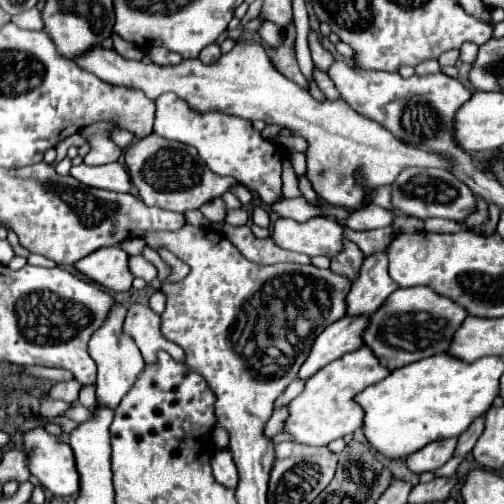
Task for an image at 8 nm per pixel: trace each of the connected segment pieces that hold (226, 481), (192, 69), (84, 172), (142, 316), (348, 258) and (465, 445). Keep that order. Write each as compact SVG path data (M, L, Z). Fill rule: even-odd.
M218 450L212 458L212 470L214 478L226 486L226 488L236 488L238 486L238 470L232 460L232 454L228 450Z
M236 44L228 54L210 66L202 64L200 60L182 60L178 66L158 66L146 60L126 60L118 52L104 50L100 46L92 48L76 62L84 70L96 74L102 82L142 90L150 100L156 100L164 92L174 92L178 98L188 102L192 110L200 110L202 114L218 108L222 114L244 120L260 120L264 116L262 122L278 124L290 130L294 136L302 136L308 142L306 176L312 182L314 192L328 204L344 206L348 210L362 208L362 192L366 188L392 184L408 166L442 170L450 170L452 166L450 160L438 154L424 152L396 140L378 122L354 112L344 100L320 102L312 98L306 88L284 78L272 66L260 44ZM204 68L208 76L204 76ZM356 174L362 176L362 184L356 182Z
M110 162L104 166L86 166L86 164L72 166L70 176L92 188L114 190L114 192L130 190L130 176L122 162Z
M140 302L130 304L130 310L124 322L124 332L134 338L136 346L140 348L148 364L156 362L156 356L160 350L166 350L178 362L184 360L184 350L162 336L160 316L154 314L148 304L140 304Z
M344 240L344 250L332 260L330 268L334 270L334 274L342 274L344 278L350 278L350 282L354 282L360 274L362 262L364 262L362 250L354 242Z
M484 416L476 418L474 424L462 436L458 436L458 446L454 450L454 456L464 456L466 452L470 452L474 448L474 444L476 444L478 436L482 434L482 430L484 430Z

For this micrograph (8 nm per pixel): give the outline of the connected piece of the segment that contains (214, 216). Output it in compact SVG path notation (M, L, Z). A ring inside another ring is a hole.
M216 198L216 200L206 202L200 210L202 210L202 214L204 214L210 222L224 222L224 218L226 218L226 206L224 206L222 198Z

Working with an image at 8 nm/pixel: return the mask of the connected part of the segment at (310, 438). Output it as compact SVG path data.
M362 346L360 350L330 362L328 366L318 370L306 382L304 392L288 404L290 416L286 420L284 432L290 432L296 442L310 446L326 446L336 438L352 434L362 426L364 418L364 410L354 402L354 396L360 394L364 388L372 386L374 382L380 382L388 374L390 372L382 368L382 364L378 362L378 358L374 358L368 346Z

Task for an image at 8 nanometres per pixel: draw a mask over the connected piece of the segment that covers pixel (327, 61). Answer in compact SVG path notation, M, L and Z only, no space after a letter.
M310 32L310 38L308 38L308 40L310 40L310 50L312 50L312 60L314 60L314 64L316 64L320 70L328 70L328 68L332 66L332 62L334 62L332 54L320 44L316 32Z

